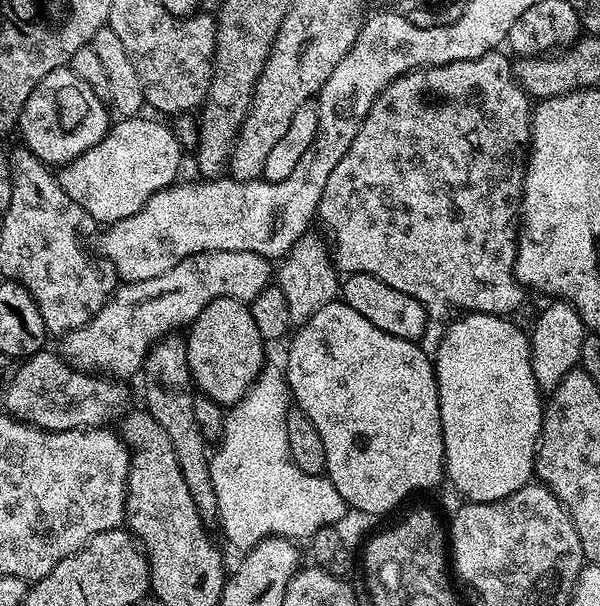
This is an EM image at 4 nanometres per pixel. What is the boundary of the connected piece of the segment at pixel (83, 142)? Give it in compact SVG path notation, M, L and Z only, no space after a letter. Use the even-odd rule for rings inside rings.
M68 66L55 70L31 90L31 98L23 106L19 133L24 147L46 166L64 166L95 146L111 127L106 101L100 100ZM105 108L106 112L105 113Z

